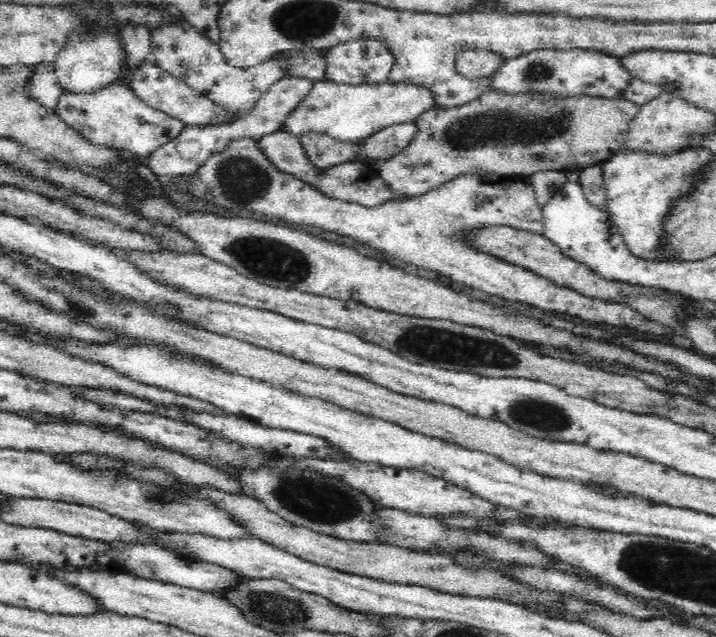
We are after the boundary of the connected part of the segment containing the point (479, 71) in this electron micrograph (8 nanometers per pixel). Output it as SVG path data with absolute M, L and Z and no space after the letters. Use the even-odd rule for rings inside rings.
M466 50L455 56L457 71L469 79L494 75L507 61L502 55L488 50Z

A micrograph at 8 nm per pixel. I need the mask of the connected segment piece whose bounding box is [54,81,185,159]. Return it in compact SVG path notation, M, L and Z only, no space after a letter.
M124 81L110 83L106 88L89 95L63 91L54 108L68 126L76 129L90 143L142 159L176 138L185 127L181 120L142 102Z

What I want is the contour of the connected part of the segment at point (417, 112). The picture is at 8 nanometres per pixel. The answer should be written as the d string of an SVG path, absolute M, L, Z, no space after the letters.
M328 79L315 81L312 90L305 96L295 112L290 114L291 117L286 119L283 124L286 130L296 135L304 132L323 132L334 138L341 140L355 140L372 136L379 130L389 126L410 122L419 117L423 112L431 108L430 90L422 88L420 85L411 85L410 83L382 83L377 85L347 85L337 83Z

